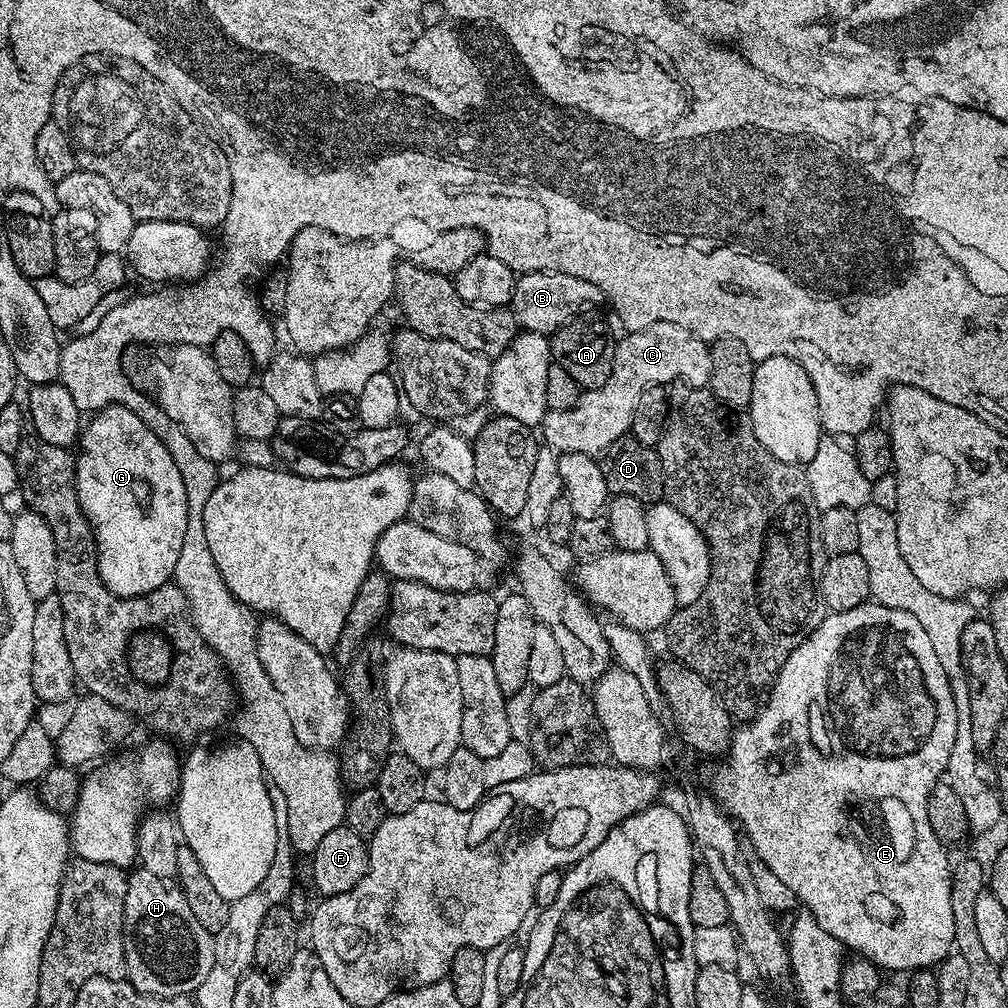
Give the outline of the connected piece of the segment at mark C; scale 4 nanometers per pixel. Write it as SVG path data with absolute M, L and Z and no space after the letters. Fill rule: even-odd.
M658 322L657 324L651 324L646 326L642 330L637 332L628 332L624 334L624 337L619 337L618 343L615 345L613 354L612 354L612 369L610 370L610 378L606 378L606 382L602 382L602 386L597 388L590 388L584 391L581 391L578 402L574 402L574 406L570 406L570 410L549 410L545 412L544 418L542 421L542 429L544 428L544 436L542 432L542 440L547 447L554 449L558 454L563 454L566 452L577 452L578 454L586 454L587 456L596 458L601 454L608 451L608 447L614 443L615 440L621 440L623 436L629 435L630 429L632 427L632 419L634 418L634 410L638 406L638 398L642 398L642 394L646 390L651 388L658 388L661 386L667 386L674 384L680 381L683 381L685 384L694 386L695 388L703 388L708 383L710 378L710 347L705 341L699 340L693 332L686 330L682 326L678 326L674 322Z

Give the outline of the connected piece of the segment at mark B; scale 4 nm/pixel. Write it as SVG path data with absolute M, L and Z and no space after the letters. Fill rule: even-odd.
M525 272L517 279L512 295L510 311L516 316L517 325L525 332L551 334L563 324L575 320L585 311L587 304L602 300L598 286L582 278L574 278L561 272Z

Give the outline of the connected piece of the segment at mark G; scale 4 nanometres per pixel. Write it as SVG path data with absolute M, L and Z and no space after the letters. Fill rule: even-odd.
M109 404L107 408L100 409L89 420L92 421L89 424L87 421L83 425L78 441L80 452L75 453L76 493L78 502L90 522L92 532L96 535L96 561L100 577L115 596L145 596L158 590L163 584L169 583L176 575L178 554L182 550L182 538L186 538L186 518L188 517L186 486L182 486L182 474L178 474L178 466L174 466L174 458L170 458L170 450L166 450L166 446L158 438L158 434L154 434L154 430L150 430L150 426L146 426L146 422L142 422L142 418L138 418L138 414L134 414L134 410L121 404Z

